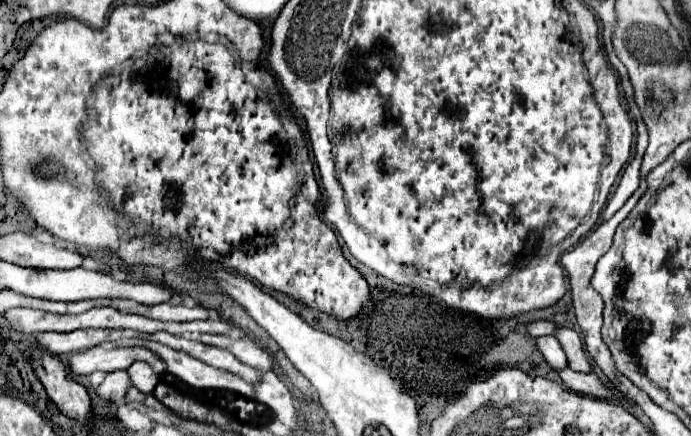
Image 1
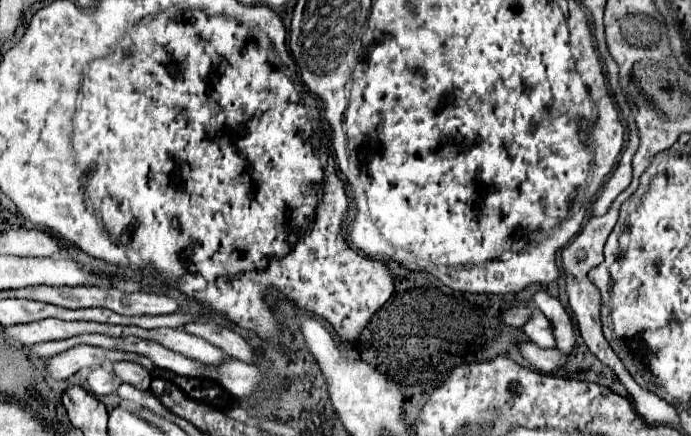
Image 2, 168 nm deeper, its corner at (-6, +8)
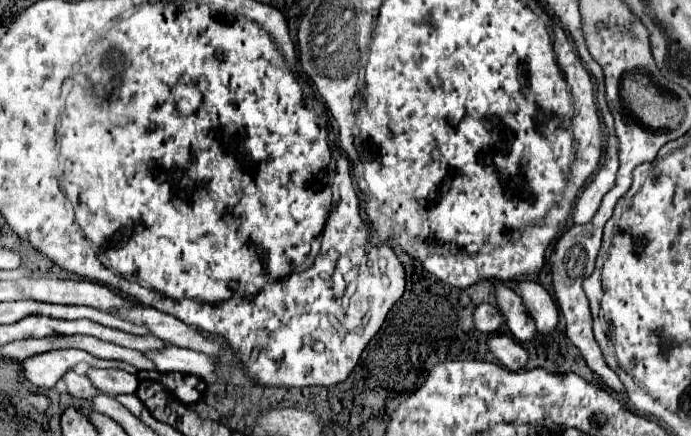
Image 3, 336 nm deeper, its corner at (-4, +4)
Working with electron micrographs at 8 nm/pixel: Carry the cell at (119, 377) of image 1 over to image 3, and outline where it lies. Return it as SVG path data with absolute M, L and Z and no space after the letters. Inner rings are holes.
M68 371L64 375L64 381L68 385L68 393L74 395L74 397L92 397L92 395L98 395L100 391L96 391L96 387L92 387L92 381L88 381L86 375L78 375L74 371Z

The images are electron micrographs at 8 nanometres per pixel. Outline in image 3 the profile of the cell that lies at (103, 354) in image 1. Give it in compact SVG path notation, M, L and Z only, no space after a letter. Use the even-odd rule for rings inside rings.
M58 349L58 351L48 351L44 355L34 355L22 361L22 369L24 369L24 377L30 383L34 383L36 387L48 389L48 387L54 387L66 375L66 371L74 369L82 361L86 361L90 367L116 367L116 369L124 369L128 373L138 375L138 369L132 367L130 363L98 359L82 349Z

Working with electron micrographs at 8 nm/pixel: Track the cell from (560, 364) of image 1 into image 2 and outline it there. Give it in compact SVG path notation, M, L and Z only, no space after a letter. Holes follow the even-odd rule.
M532 309L530 319L524 323L522 331L528 335L528 339L532 343L536 343L538 347L554 347L554 335L550 331L550 321L542 315L542 311Z

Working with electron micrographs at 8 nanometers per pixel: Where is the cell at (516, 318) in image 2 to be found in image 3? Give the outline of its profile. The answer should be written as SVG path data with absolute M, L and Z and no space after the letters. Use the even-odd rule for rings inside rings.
M482 303L474 311L474 325L476 325L478 331L496 333L504 325L504 317L502 317L502 313L500 313L498 307Z

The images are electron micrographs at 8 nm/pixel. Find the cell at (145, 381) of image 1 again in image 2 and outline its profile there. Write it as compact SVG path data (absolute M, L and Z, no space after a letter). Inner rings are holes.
M128 361L114 363L114 365L112 365L112 371L114 371L114 375L116 375L122 383L130 383L130 385L142 389L142 391L146 391L146 389L150 387L150 381L152 381L150 373L148 373L144 367L136 365L136 363L128 363Z

